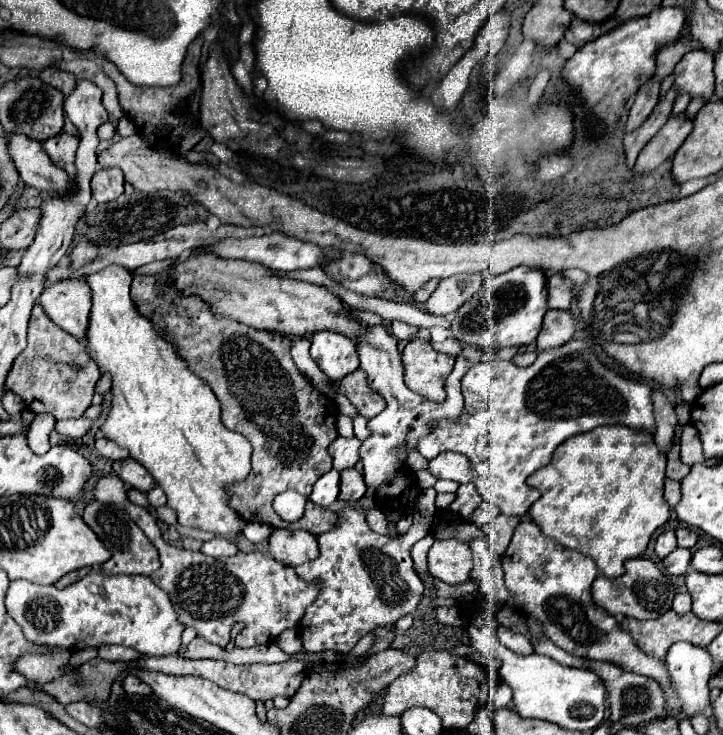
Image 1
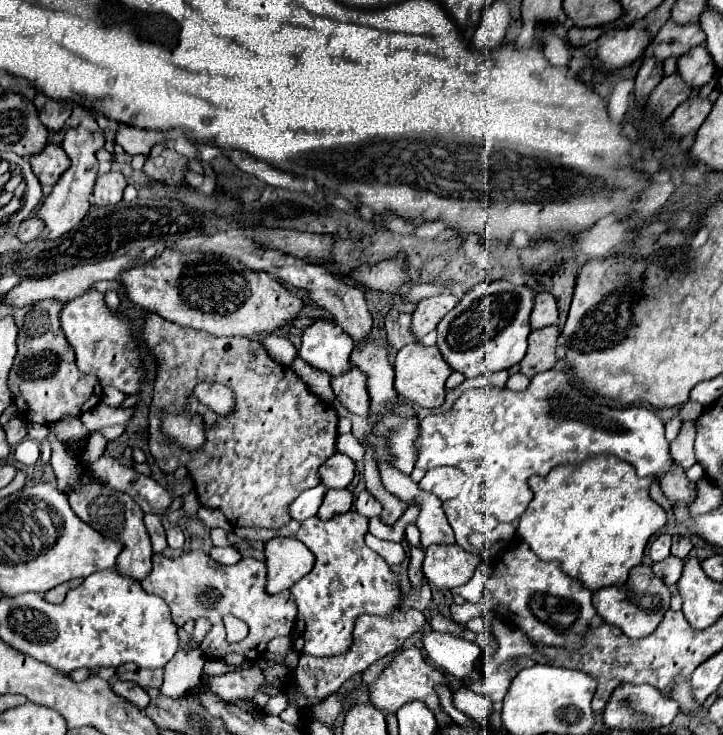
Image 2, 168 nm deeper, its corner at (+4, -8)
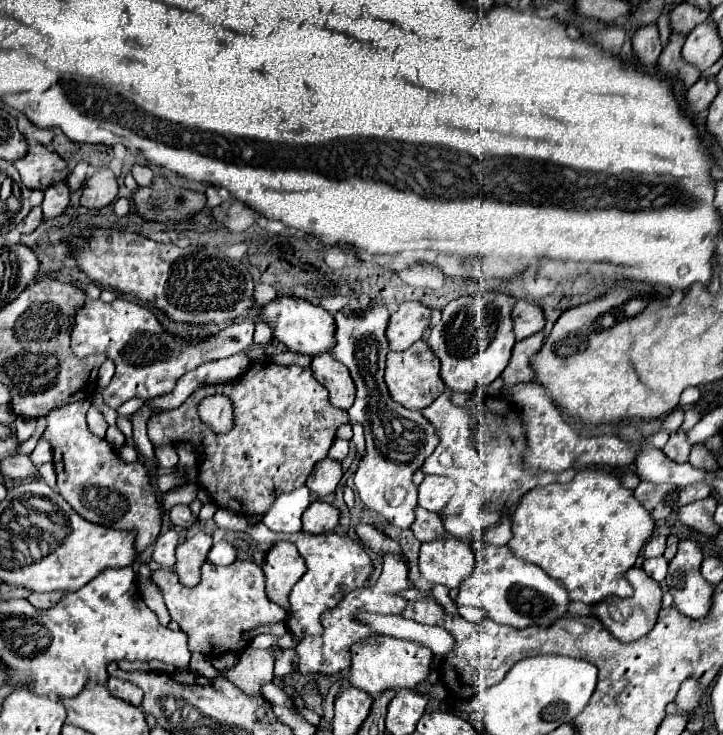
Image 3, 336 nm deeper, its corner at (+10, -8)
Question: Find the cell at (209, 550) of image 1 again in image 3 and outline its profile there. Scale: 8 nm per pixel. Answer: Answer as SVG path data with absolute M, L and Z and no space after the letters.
M218 542L208 552L208 560L216 566L228 566L236 560L236 556L238 556L238 552L236 552L234 544L228 544L228 542Z

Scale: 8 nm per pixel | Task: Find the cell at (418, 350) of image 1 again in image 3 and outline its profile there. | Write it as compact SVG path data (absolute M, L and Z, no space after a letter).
M418 340L414 346L410 346L404 352L388 352L388 360L386 360L386 376L384 376L390 396L410 408L410 410L422 410L426 408L432 400L436 400L446 384L440 378L440 360L434 356L434 352L430 350L430 346L424 340Z

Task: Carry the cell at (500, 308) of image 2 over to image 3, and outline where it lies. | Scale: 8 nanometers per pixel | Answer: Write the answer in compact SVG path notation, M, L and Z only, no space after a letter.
M484 292L476 296L460 296L444 306L442 320L432 328L428 344L442 362L442 380L454 392L472 394L480 386L492 384L508 366L516 344L510 312L516 304L506 292Z

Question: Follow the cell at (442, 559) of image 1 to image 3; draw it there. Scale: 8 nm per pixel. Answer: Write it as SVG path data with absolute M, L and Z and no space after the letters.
M444 538L420 546L418 568L432 584L458 588L460 582L470 576L474 562L474 548L464 540Z

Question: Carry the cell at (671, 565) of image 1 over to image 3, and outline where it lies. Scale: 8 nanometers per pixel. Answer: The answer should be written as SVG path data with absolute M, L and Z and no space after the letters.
M658 556L658 558L650 558L650 560L644 560L644 572L648 576L652 576L656 582L662 582L668 574L668 560L664 556Z

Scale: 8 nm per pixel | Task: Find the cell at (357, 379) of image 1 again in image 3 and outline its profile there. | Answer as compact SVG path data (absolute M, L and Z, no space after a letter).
M332 354L314 356L310 368L314 372L314 378L328 388L332 406L348 410L354 404L356 388L350 378L350 372L338 360L334 360Z

